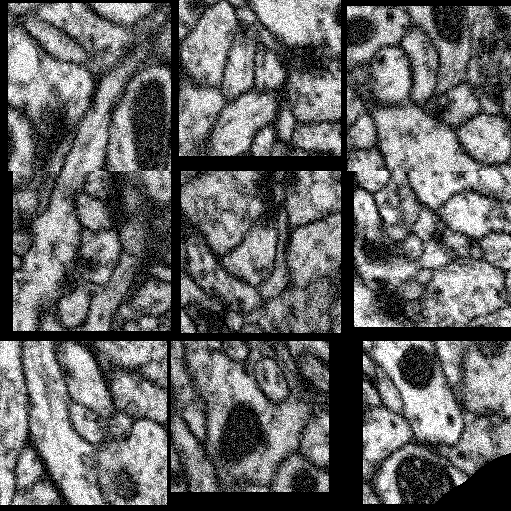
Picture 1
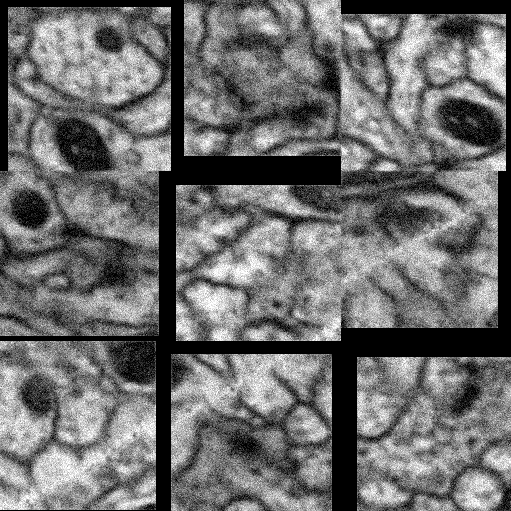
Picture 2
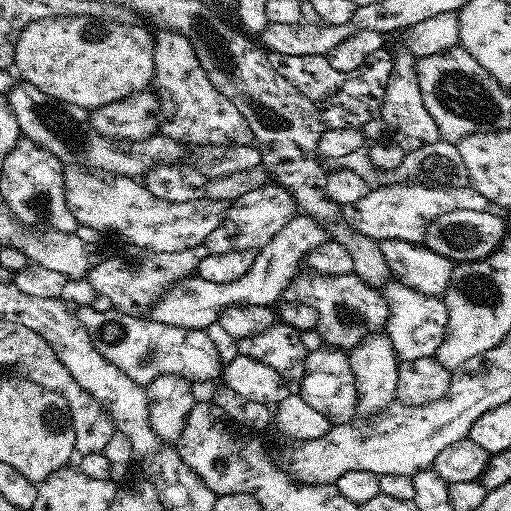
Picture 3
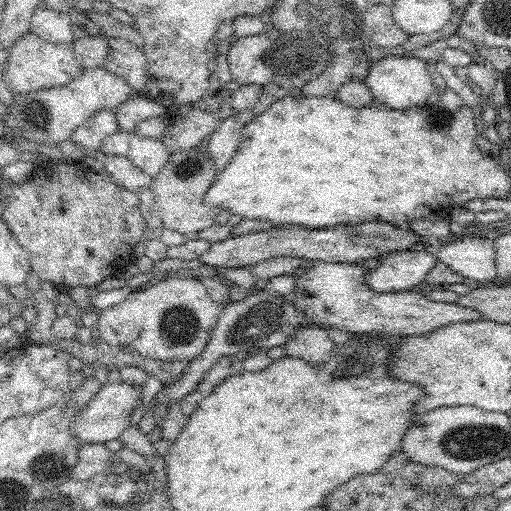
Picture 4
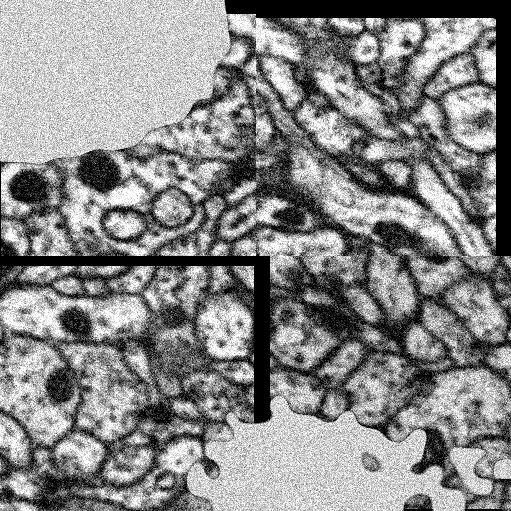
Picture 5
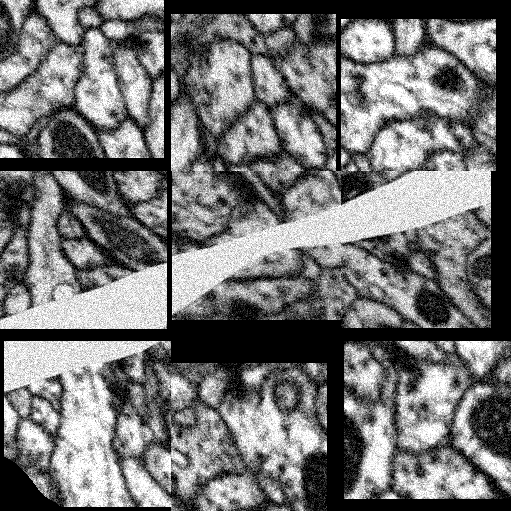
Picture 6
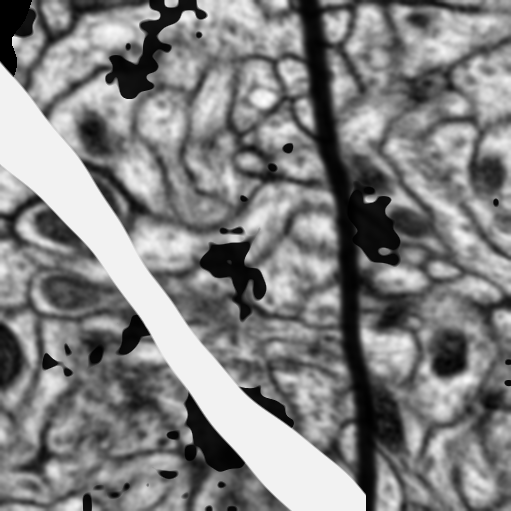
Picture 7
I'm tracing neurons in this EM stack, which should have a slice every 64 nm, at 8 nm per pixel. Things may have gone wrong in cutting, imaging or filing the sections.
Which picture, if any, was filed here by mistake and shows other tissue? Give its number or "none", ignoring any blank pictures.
4

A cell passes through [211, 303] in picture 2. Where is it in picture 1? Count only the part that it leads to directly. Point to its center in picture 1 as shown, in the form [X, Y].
[313, 250]

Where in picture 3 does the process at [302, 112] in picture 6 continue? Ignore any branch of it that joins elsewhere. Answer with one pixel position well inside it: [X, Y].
[258, 383]

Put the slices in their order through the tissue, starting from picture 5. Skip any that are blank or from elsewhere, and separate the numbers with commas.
5, 1, 6, 2, 7, 3

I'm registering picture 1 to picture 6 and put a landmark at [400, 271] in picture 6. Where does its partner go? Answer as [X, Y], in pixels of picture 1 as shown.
[389, 312]

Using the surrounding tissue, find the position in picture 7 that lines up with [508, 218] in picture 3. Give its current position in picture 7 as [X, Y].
[4, 228]

